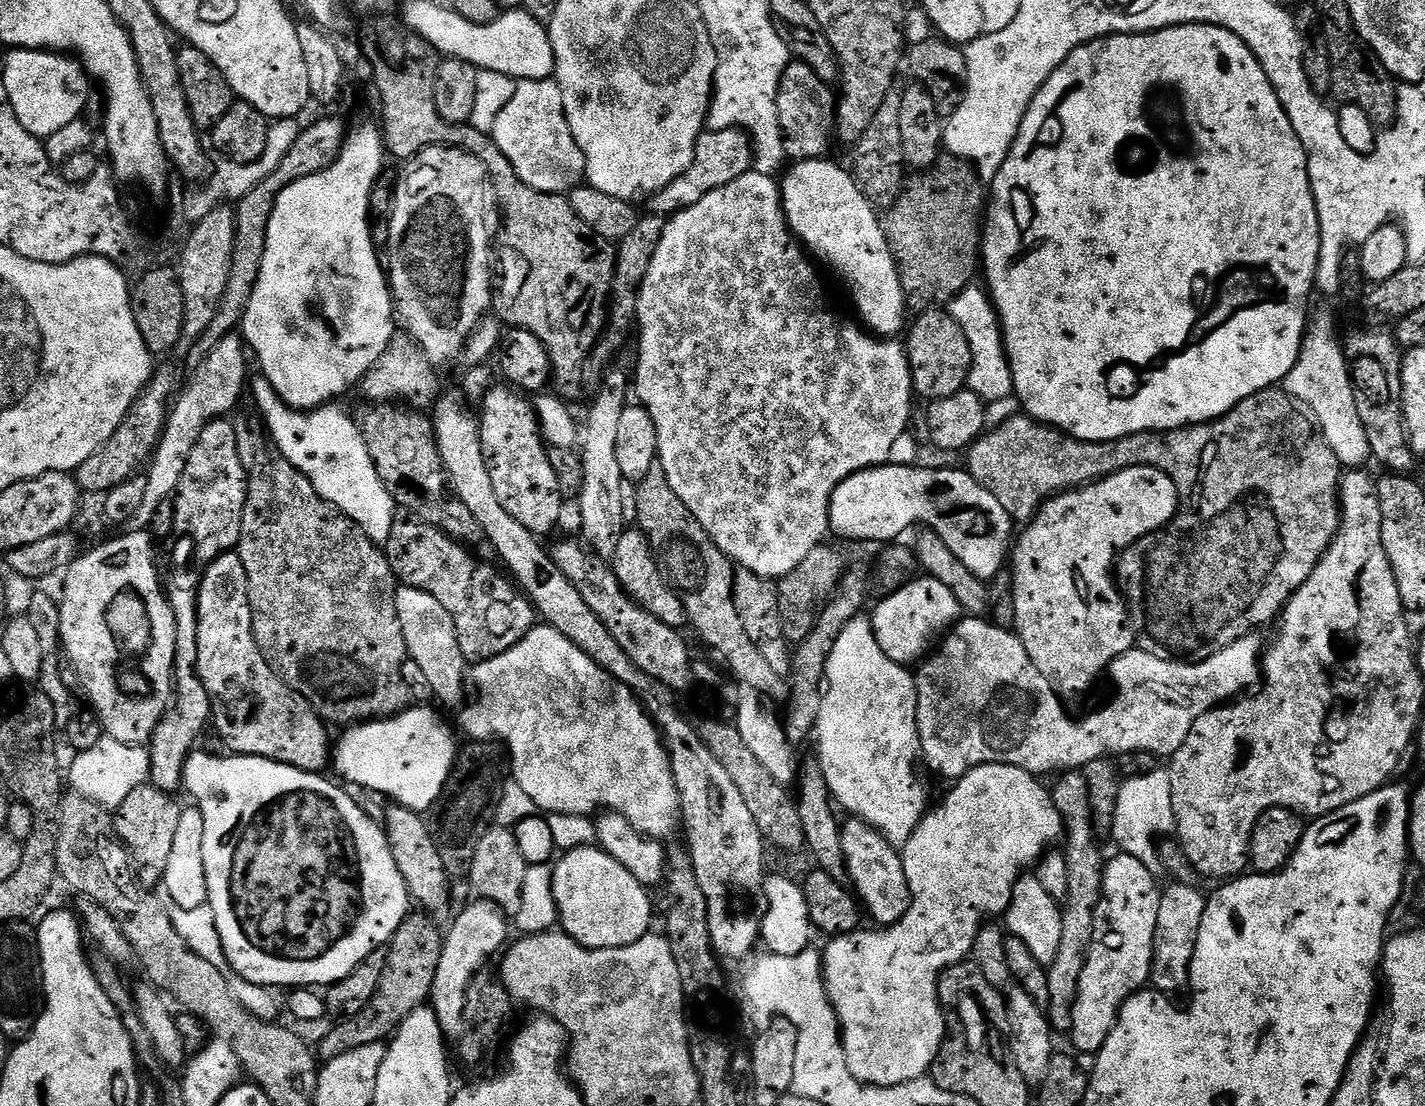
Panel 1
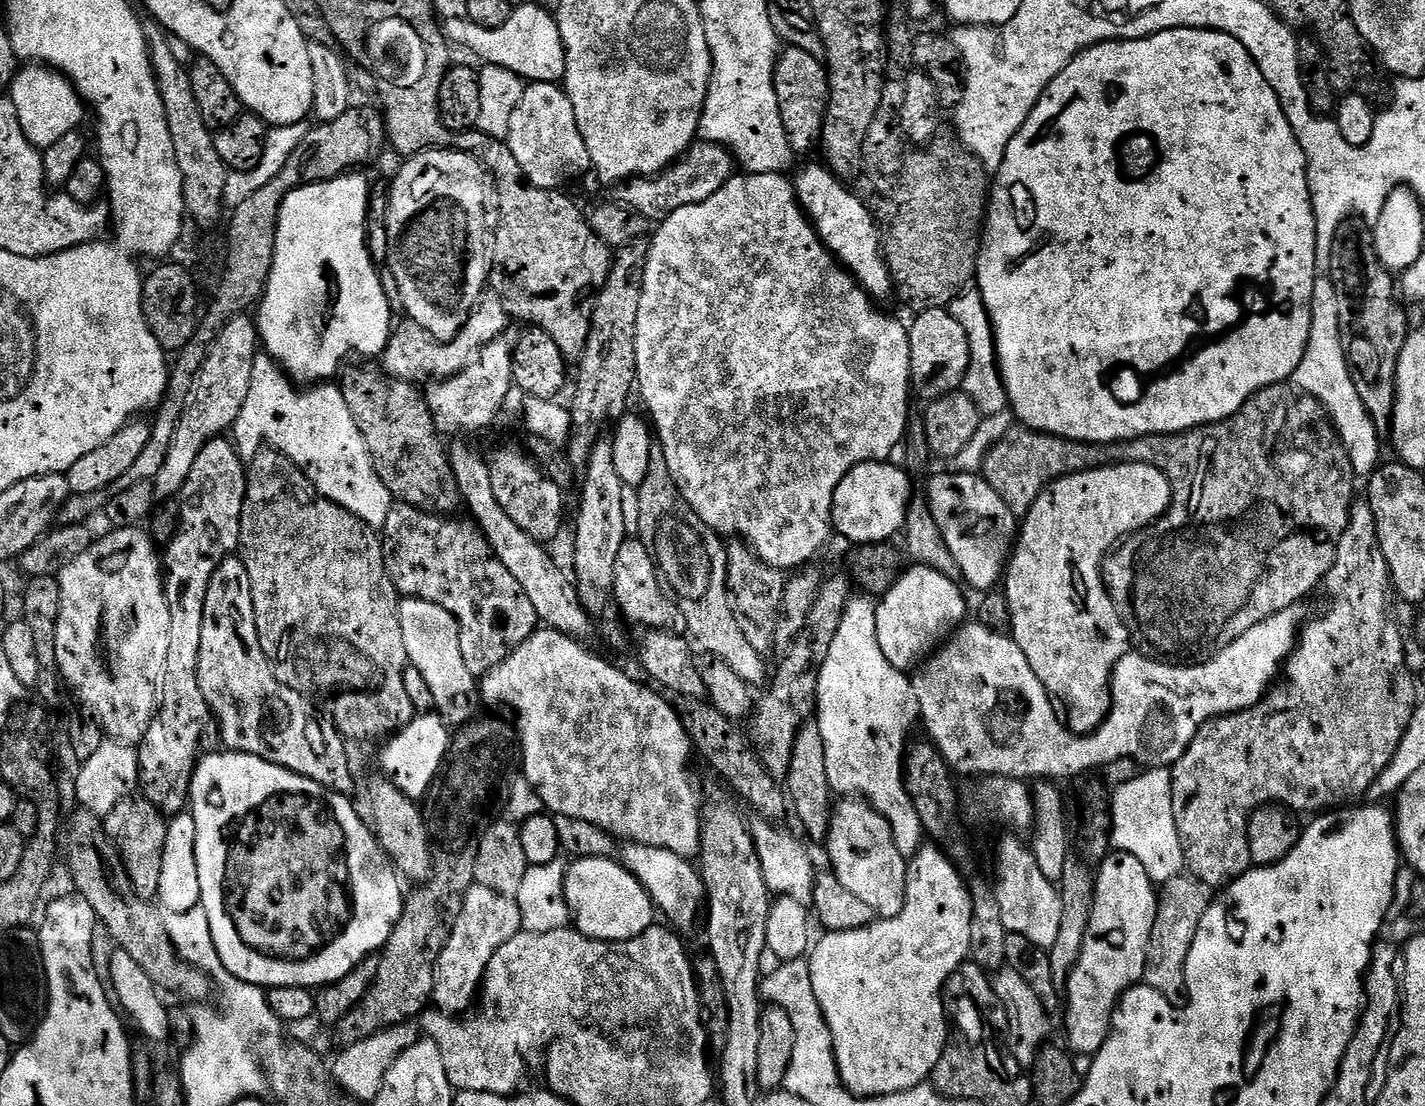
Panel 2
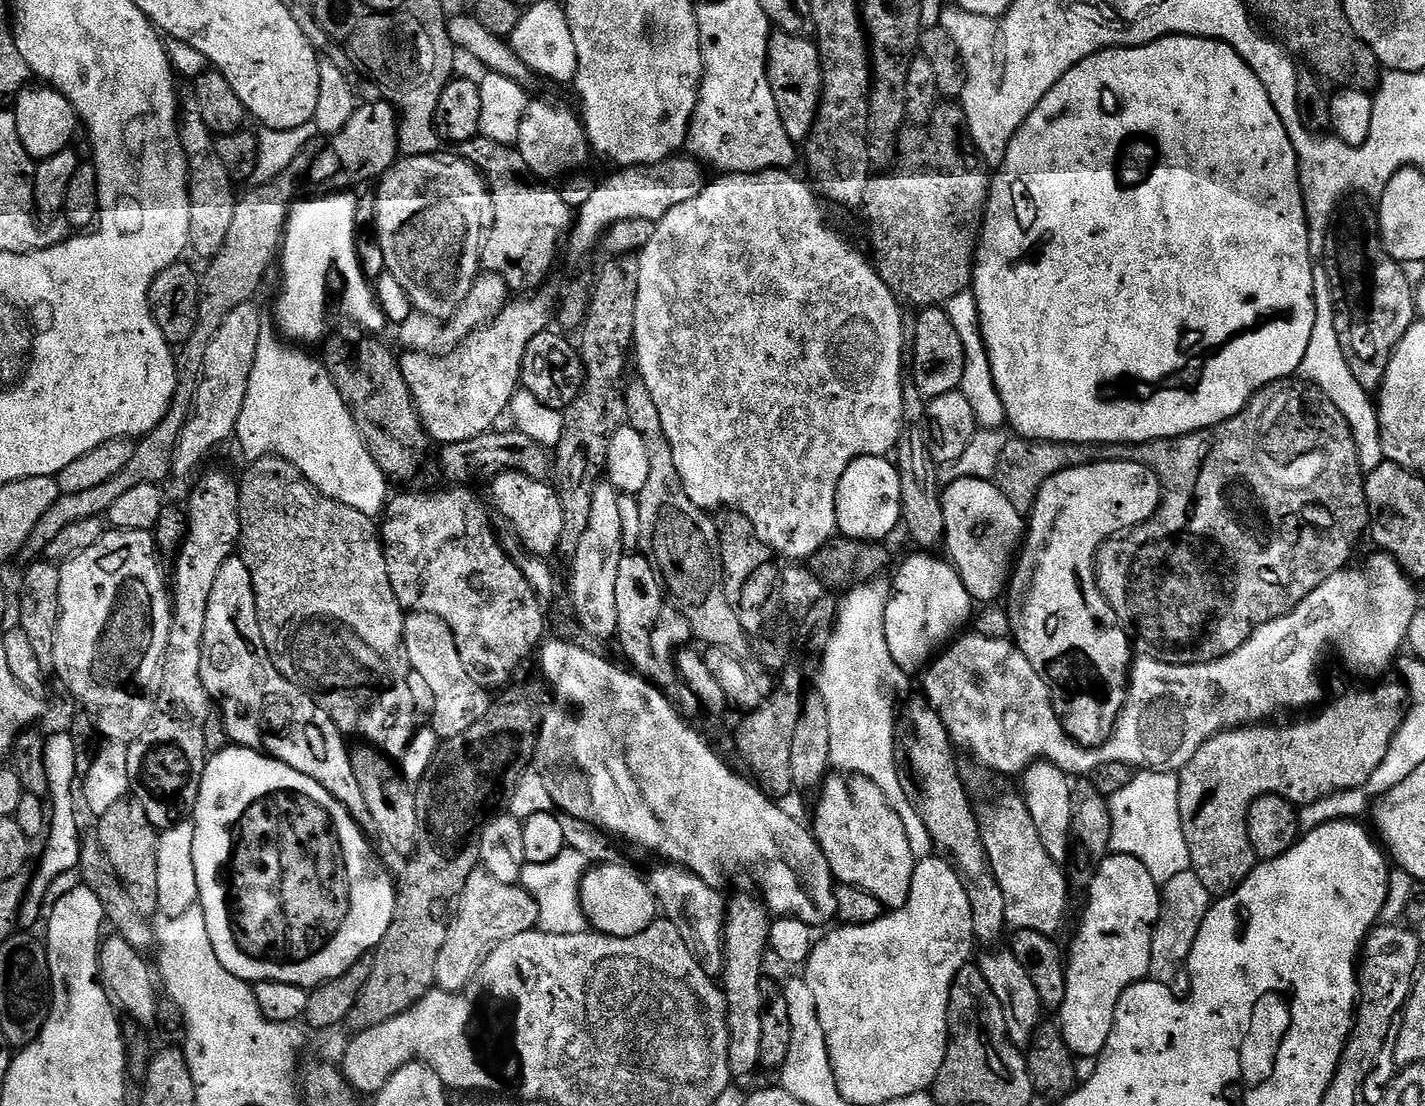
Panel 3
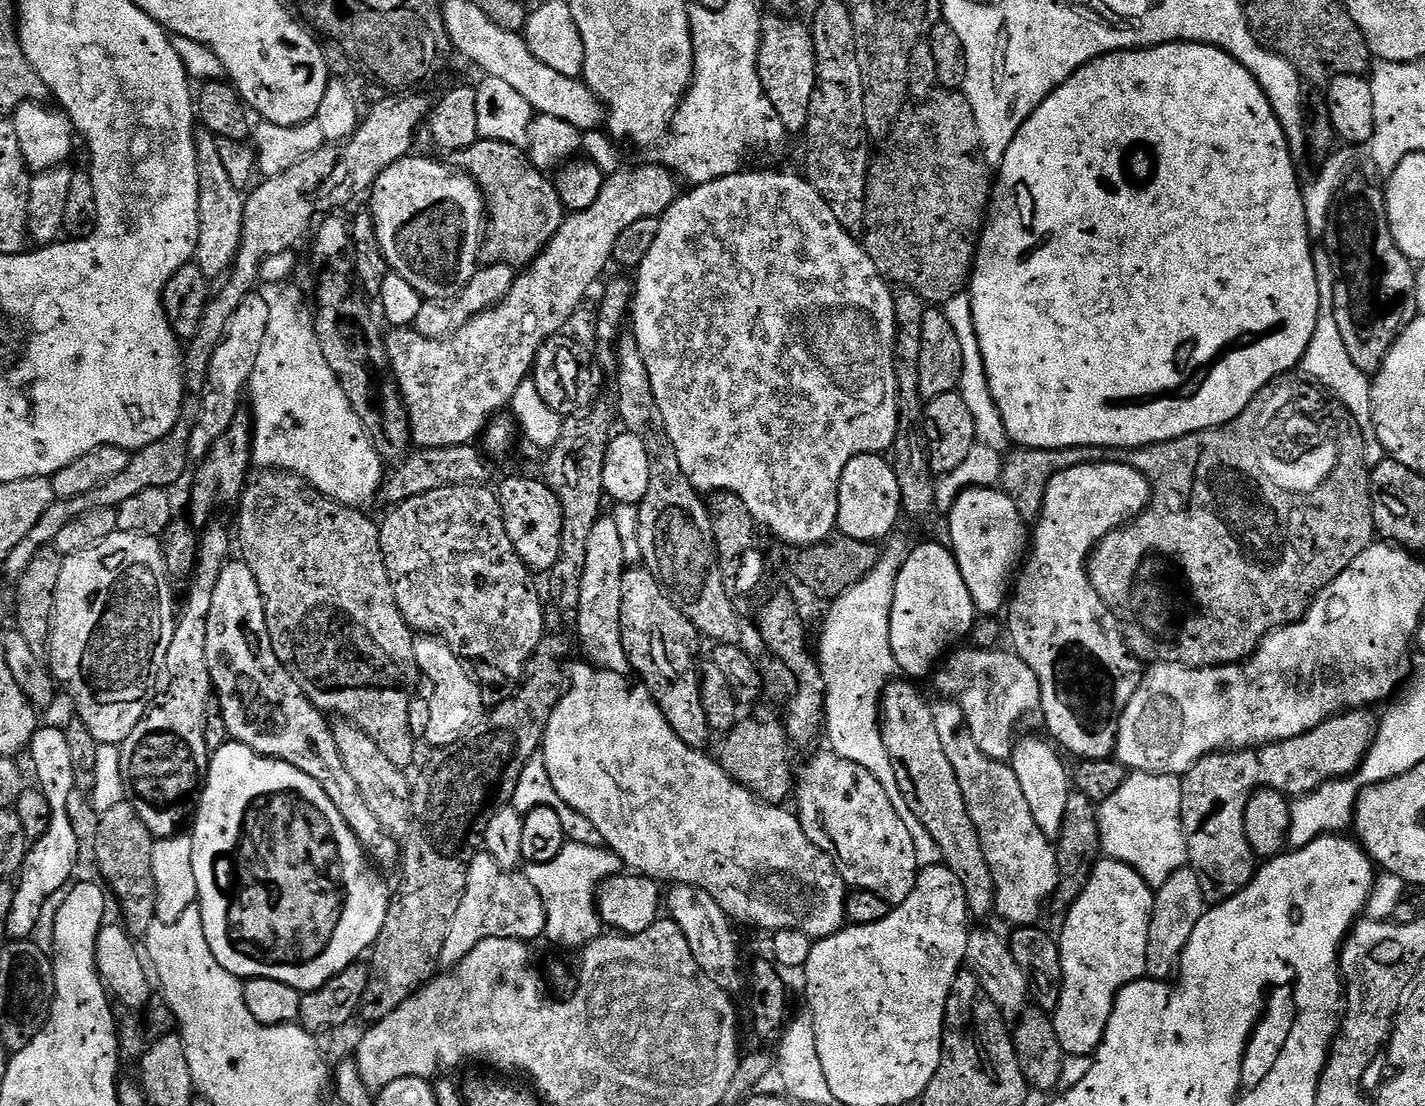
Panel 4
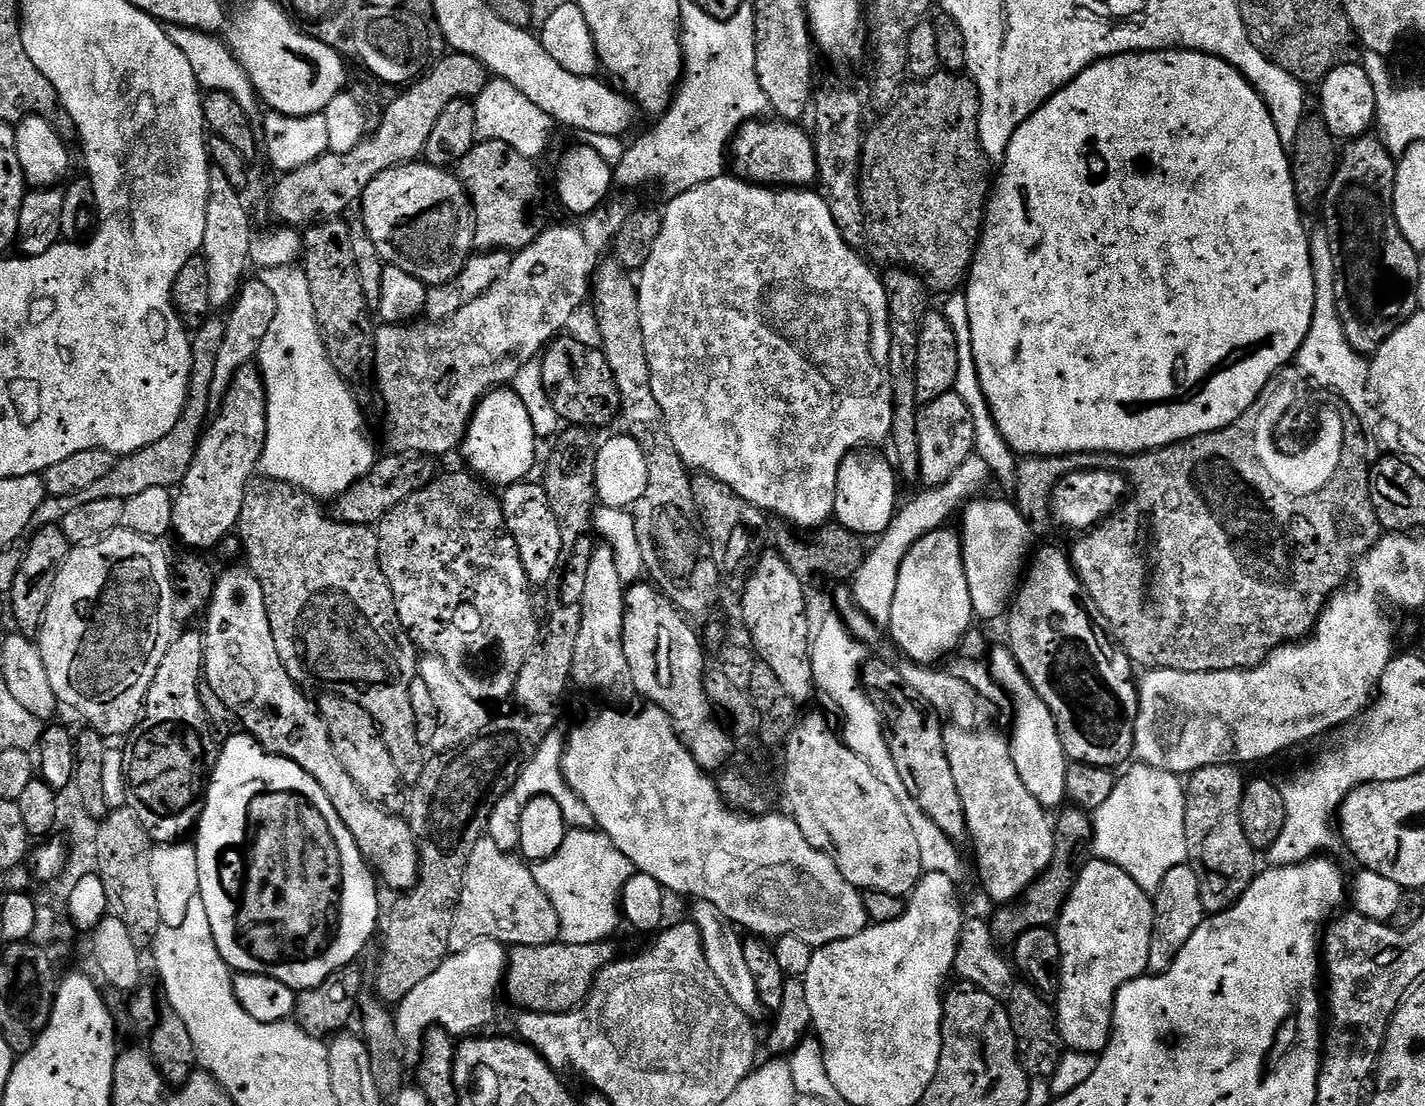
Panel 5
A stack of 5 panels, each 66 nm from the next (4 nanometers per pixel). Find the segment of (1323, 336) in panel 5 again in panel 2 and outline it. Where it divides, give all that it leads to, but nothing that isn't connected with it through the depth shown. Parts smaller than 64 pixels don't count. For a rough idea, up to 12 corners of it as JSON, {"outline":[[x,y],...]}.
{"outline":[[1314,282],[1310,338],[1291,383],[1314,397],[1353,473],[1382,463],[1342,350],[1338,294]]}

